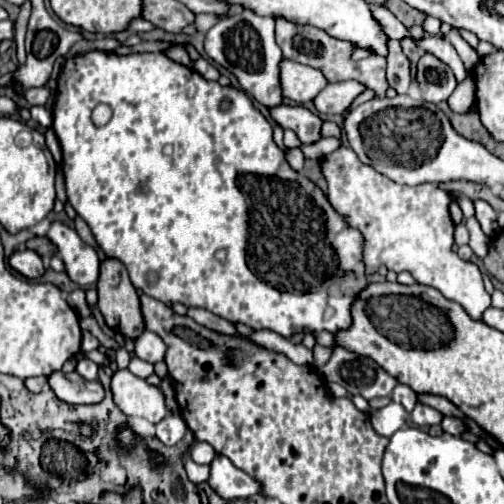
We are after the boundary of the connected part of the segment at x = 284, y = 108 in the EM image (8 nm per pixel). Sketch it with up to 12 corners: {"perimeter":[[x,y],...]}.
{"perimeter":[[302,105],[270,107],[270,117],[302,143],[320,139],[322,119]]}

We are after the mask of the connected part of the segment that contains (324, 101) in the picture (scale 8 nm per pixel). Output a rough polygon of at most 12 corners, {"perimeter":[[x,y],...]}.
{"perimeter":[[358,81],[326,85],[314,99],[320,113],[342,113],[364,91]]}

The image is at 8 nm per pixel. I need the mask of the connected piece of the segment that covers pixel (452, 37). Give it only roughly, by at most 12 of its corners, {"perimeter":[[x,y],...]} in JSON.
{"perimeter":[[454,29],[446,39],[456,47],[466,71],[478,63],[478,53]]}

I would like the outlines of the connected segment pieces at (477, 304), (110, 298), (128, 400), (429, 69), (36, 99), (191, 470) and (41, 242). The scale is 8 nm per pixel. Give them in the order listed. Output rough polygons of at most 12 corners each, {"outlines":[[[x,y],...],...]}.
{"outlines":[[[350,147],[326,197],[364,237],[366,273],[408,271],[472,317],[490,307],[436,183],[398,185]],[[104,259],[98,309],[130,339],[144,331],[140,301],[118,259]],[[116,369],[114,403],[128,417],[158,423],[168,415],[158,387]],[[424,53],[416,83],[424,101],[442,103],[456,77],[446,63]],[[28,89],[24,99],[30,105],[44,105],[46,89]],[[186,461],[186,473],[192,483],[208,481],[210,469]],[[32,237],[26,247],[40,257],[56,253],[48,237]]]}

